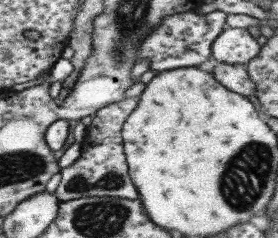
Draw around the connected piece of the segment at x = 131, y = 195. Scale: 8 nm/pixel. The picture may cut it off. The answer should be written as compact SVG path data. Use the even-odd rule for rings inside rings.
M132 98L122 99L104 106L92 115L92 122L87 127L86 138L82 142L80 157L72 165L61 170L62 179L55 191L58 199L71 201L100 196L128 198L128 200L138 198L138 192L130 178L121 135L123 124L136 105L136 100Z

